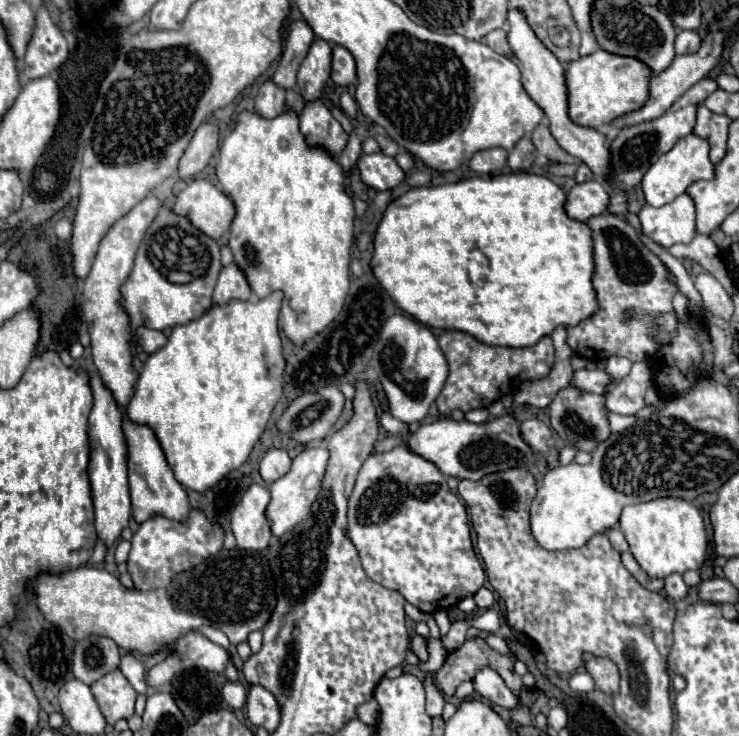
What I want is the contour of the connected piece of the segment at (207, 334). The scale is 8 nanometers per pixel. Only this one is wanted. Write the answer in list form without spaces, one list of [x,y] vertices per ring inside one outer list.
[[[282,292],[248,304],[230,302],[228,306],[212,306],[202,318],[172,328],[164,348],[154,352],[142,366],[134,384],[134,396],[126,406],[130,422],[148,426],[166,456],[176,480],[194,492],[214,488],[226,474],[238,470],[250,456],[254,444],[262,436],[268,418],[282,396],[282,354],[278,334],[278,312]]]

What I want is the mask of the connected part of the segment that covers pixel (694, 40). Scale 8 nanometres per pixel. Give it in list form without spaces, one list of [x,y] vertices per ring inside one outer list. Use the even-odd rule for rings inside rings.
[[[680,30],[676,36],[676,54],[692,54],[698,52],[702,40],[698,36],[698,32],[686,32]]]

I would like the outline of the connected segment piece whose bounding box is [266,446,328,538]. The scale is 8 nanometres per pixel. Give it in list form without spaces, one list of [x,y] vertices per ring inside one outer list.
[[[320,446],[318,448],[306,448],[292,460],[290,472],[286,476],[282,476],[280,480],[276,480],[274,484],[270,484],[272,500],[266,508],[266,516],[270,520],[270,530],[272,530],[274,538],[280,538],[288,530],[292,530],[296,524],[306,520],[306,516],[310,514],[310,508],[312,508],[312,504],[320,492],[326,464],[328,464],[326,448],[320,448]]]

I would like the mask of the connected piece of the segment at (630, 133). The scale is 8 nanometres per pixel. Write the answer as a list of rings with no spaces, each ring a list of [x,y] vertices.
[[[704,78],[696,86],[692,86],[680,100],[676,100],[664,116],[620,130],[620,134],[608,146],[608,150],[610,150],[610,172],[608,172],[608,176],[602,178],[602,182],[606,182],[608,194],[610,194],[608,212],[612,212],[612,214],[624,214],[626,212],[628,198],[634,192],[634,188],[640,184],[644,172],[660,158],[658,154],[666,154],[680,138],[692,134],[694,124],[696,124],[696,106],[700,102],[704,102],[706,96],[714,90],[718,90],[718,84],[712,78]]]

